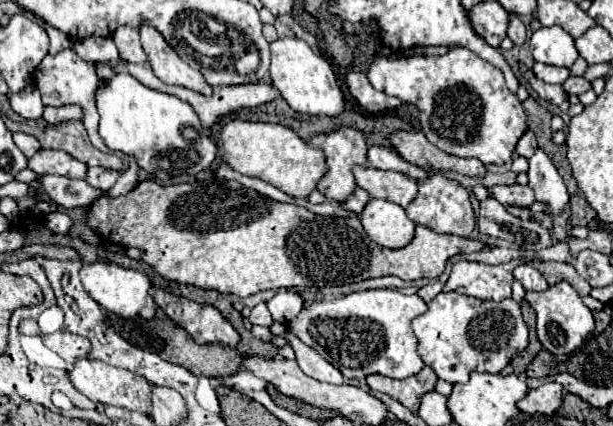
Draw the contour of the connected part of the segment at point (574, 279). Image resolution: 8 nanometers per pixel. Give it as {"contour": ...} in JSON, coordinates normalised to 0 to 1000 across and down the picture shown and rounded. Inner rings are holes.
{"contour":[[[891,613],[891,617],[878,617],[878,636],[891,650],[891,660],[897,669],[907,669],[914,660],[930,664],[946,697],[959,692],[966,683],[966,674],[940,641],[940,631],[930,617],[904,617],[904,613]]]}

